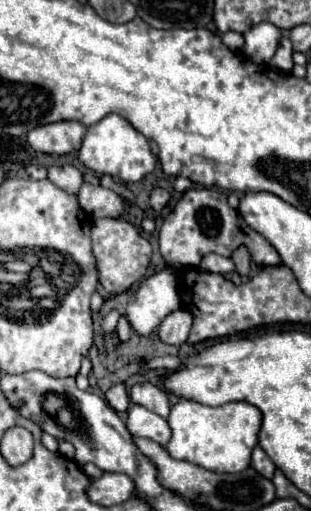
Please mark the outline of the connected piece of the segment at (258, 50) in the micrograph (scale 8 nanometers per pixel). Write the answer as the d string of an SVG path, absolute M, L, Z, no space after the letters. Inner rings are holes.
M259 23L253 25L247 33L243 33L243 37L245 37L243 53L253 63L269 63L281 43L283 31L279 27L273 27L273 23Z

